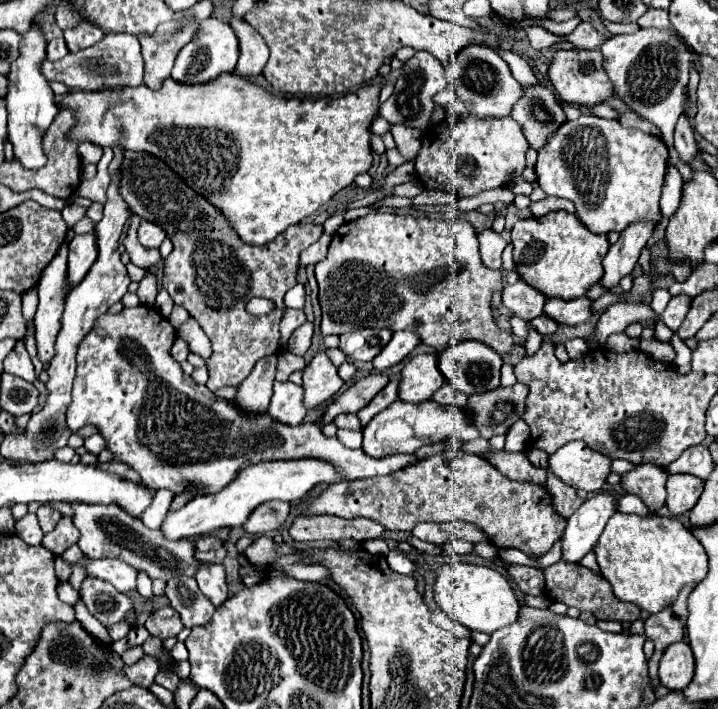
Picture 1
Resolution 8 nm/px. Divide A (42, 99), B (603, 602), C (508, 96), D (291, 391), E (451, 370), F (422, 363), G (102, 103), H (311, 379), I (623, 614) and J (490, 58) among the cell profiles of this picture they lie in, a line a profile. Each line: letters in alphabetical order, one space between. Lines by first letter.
A
B I
C J
D
E
F
G
H

